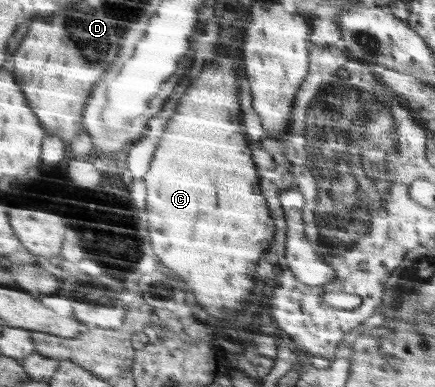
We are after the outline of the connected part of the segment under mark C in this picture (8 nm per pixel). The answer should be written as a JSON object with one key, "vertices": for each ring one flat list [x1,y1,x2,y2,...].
{"vertices":[[216,58,212,64,208,64,198,78,192,80,192,84,188,86,186,94,180,98,174,112,174,116,170,117,167,124,158,138,154,156,148,166,146,174,144,174,144,184,146,184,146,204,148,204,148,228,150,228,150,240,152,240,152,248,154,254,160,258,160,262,164,266,168,266,172,272,176,272,182,280,186,280,188,288,196,294,196,300,204,306,204,310,208,310,212,316,224,316,226,312,234,314,238,312,238,308,242,306,242,300,246,298,246,294,250,294,254,286,252,286,252,278,262,274,264,275,262,266,258,266,258,258,262,258,260,254,264,253,272,243,272,234,274,234,274,222,270,218,270,210,266,204,266,199,262,196,261,177,257,174,257,166,254,164,253,153,250,152,250,146,246,142,246,124,242,124,243,116,246,114,242,111,242,96,238,96,238,70,234,60,230,58]]}

